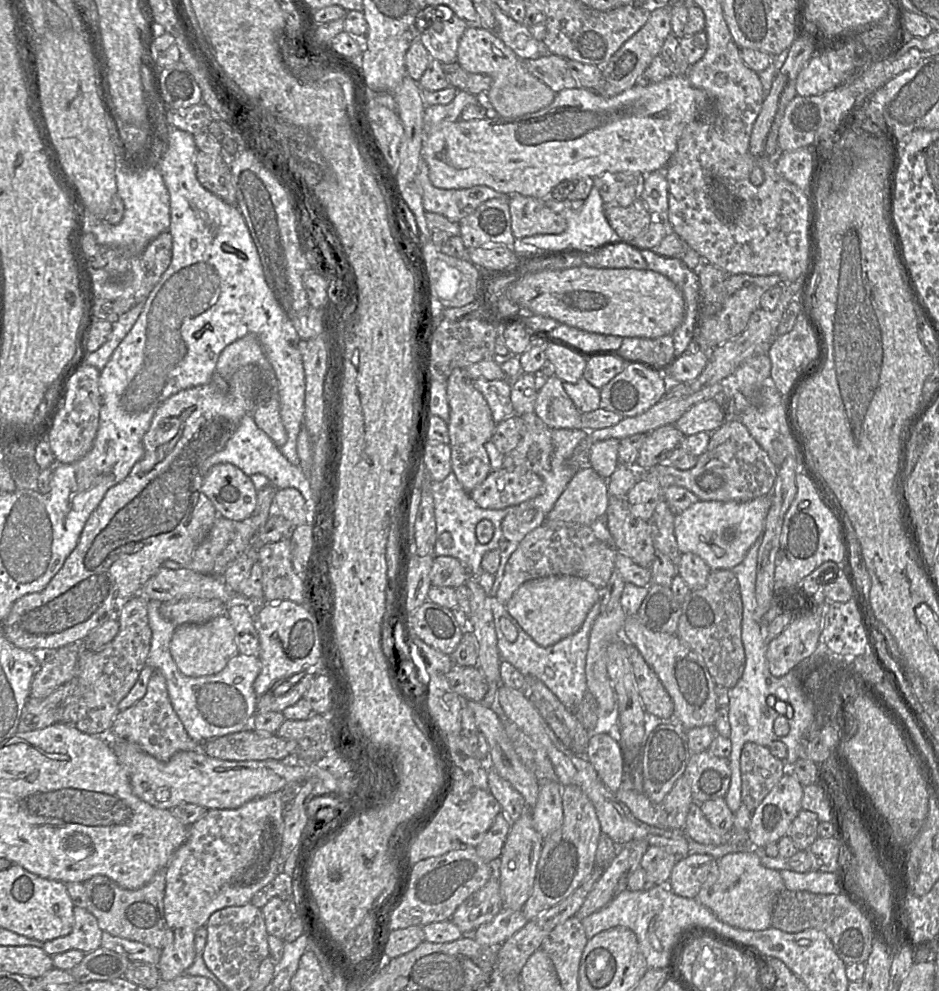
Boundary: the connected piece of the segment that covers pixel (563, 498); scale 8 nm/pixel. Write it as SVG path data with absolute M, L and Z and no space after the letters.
M590 465L584 466L572 477L545 521L591 526L605 515L609 498L607 480Z

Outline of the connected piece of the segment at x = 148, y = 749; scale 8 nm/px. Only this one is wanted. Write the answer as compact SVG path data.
M154 671L150 677L144 697L128 709L119 711L107 737L134 743L144 752L162 762L168 761L177 752L194 751L200 748L200 744L189 737L174 711L169 699L166 679L158 671Z

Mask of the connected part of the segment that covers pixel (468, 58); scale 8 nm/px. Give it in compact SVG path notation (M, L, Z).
M467 27L459 40L456 62L469 74L491 77L492 84L486 92L486 98L499 116L510 118L534 113L549 106L555 98L555 93L546 84L527 71L522 59L507 47L496 33L484 27Z

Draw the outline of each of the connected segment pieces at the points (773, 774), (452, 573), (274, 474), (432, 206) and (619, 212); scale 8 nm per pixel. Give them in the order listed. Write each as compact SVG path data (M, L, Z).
M747 742L744 744L740 758L741 769L741 800L747 808L753 812L761 803L764 797L779 782L787 771L785 761L774 757L768 747L756 743Z
M438 556L434 558L429 578L431 586L456 589L466 583L468 571L458 559L450 556Z
M246 414L233 436L223 450L207 458L200 466L200 475L207 475L210 468L216 464L229 463L239 468L247 476L262 474L269 479L276 489L295 488L305 501L312 499L309 480L305 477L300 466L292 465L280 452L275 443L256 425L251 414Z
M422 157L419 160L419 184L425 212L441 214L457 223L489 199L505 199L509 203L510 198L509 195L482 185L465 189L437 188L430 181L428 165Z
M636 199L628 207L604 204L604 214L616 235L622 241L632 241L645 232L652 214L643 200Z

